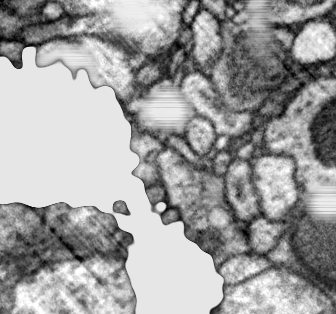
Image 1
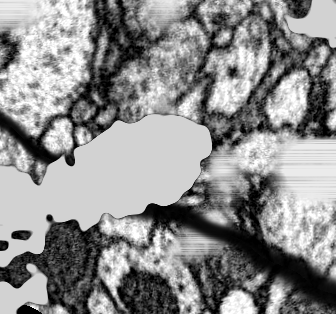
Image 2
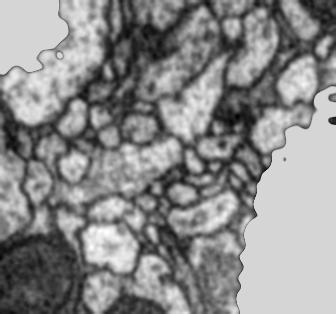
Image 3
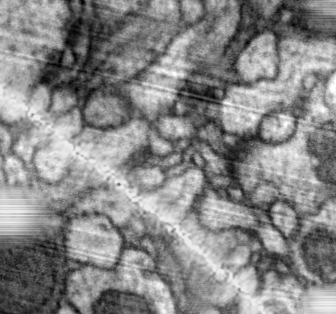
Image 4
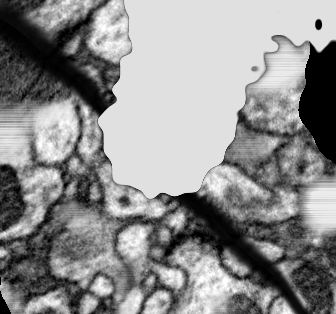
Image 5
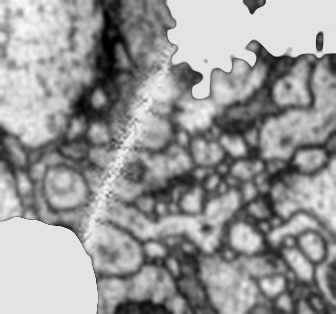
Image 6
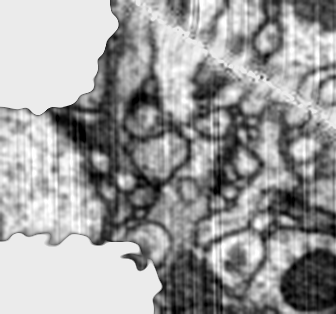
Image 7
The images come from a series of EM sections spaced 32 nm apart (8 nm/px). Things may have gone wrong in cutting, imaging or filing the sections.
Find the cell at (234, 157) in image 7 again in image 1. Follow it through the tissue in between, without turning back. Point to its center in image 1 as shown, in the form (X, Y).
(201, 134)

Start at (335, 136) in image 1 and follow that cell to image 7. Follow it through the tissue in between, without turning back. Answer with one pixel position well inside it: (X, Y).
(306, 274)

